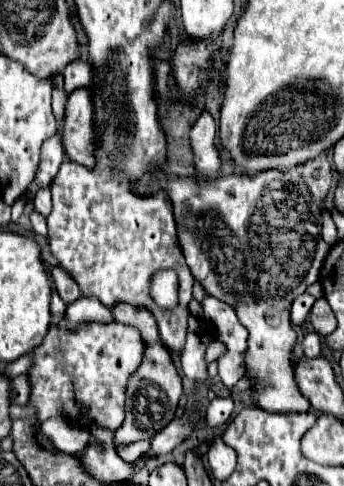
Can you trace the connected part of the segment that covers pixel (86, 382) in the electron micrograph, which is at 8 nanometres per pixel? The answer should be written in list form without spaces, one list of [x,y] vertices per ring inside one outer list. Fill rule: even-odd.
[[[62,318],[58,324],[50,324],[50,330],[40,344],[32,352],[32,366],[28,370],[28,382],[30,382],[30,404],[36,412],[38,422],[46,422],[50,418],[64,418],[72,424],[82,424],[84,428],[108,428],[116,430],[124,422],[124,388],[128,376],[138,368],[142,360],[142,340],[140,332],[136,328],[124,326],[124,324],[98,324],[88,322],[80,324],[76,330],[70,330],[66,326],[66,318]]]

